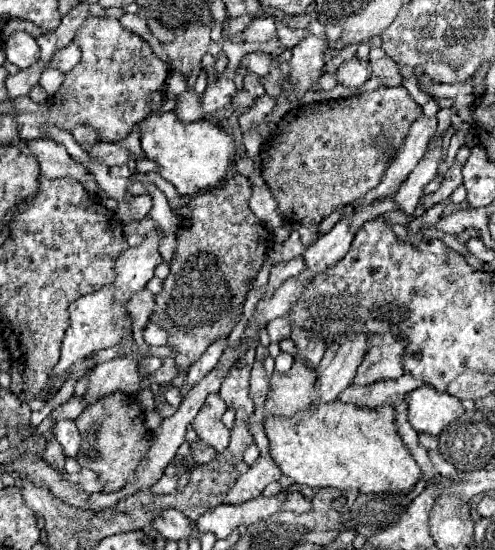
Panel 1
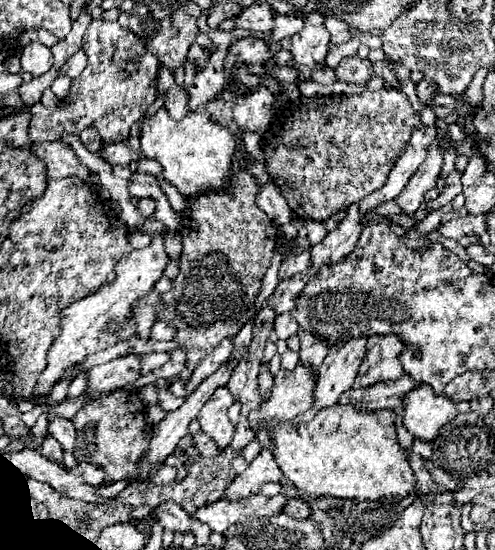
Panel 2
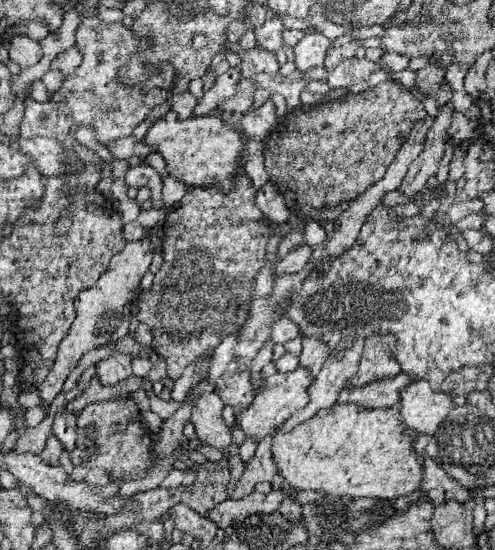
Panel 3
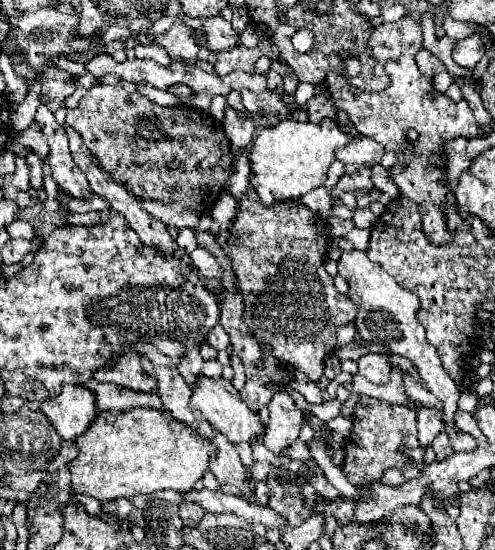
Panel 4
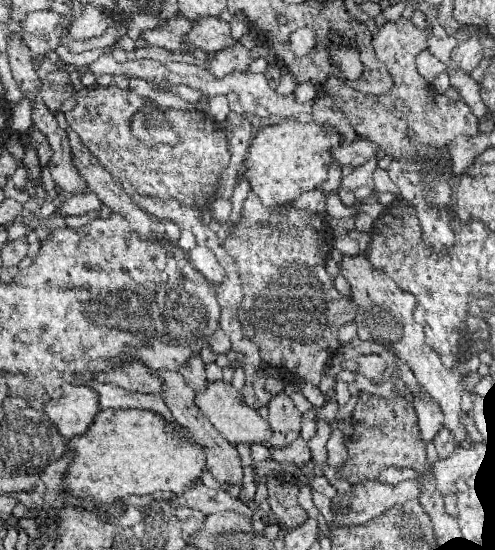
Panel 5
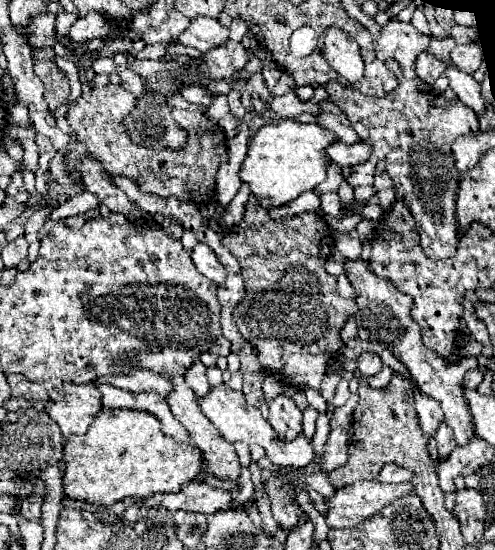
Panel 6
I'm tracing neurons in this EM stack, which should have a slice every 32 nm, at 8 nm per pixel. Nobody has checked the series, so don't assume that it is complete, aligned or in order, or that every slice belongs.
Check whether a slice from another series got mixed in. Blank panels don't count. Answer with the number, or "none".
none

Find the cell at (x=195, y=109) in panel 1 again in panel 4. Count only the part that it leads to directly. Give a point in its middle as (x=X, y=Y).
(x=321, y=106)

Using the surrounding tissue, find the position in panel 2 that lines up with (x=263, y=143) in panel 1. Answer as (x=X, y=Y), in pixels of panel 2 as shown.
(x=264, y=136)

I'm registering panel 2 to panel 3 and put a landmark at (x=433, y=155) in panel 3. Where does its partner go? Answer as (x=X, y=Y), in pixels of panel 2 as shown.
(x=432, y=170)

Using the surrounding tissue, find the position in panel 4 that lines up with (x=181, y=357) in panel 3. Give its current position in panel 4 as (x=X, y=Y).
(x=304, y=356)

